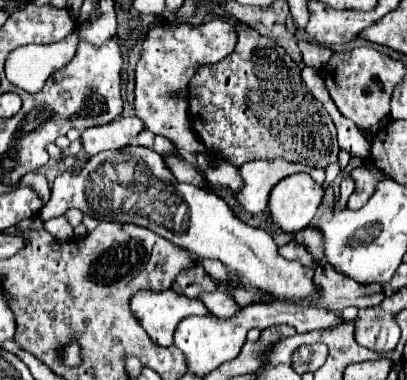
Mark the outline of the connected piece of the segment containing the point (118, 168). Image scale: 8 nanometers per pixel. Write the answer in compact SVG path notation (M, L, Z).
M128 145L90 157L78 171L60 173L52 185L50 201L40 209L38 217L48 221L64 215L70 207L98 221L126 221L152 229L198 259L222 261L230 271L236 271L246 285L278 301L310 307L318 299L318 285L314 285L308 267L284 259L270 233L244 223L214 191L178 183L164 157L154 149Z

